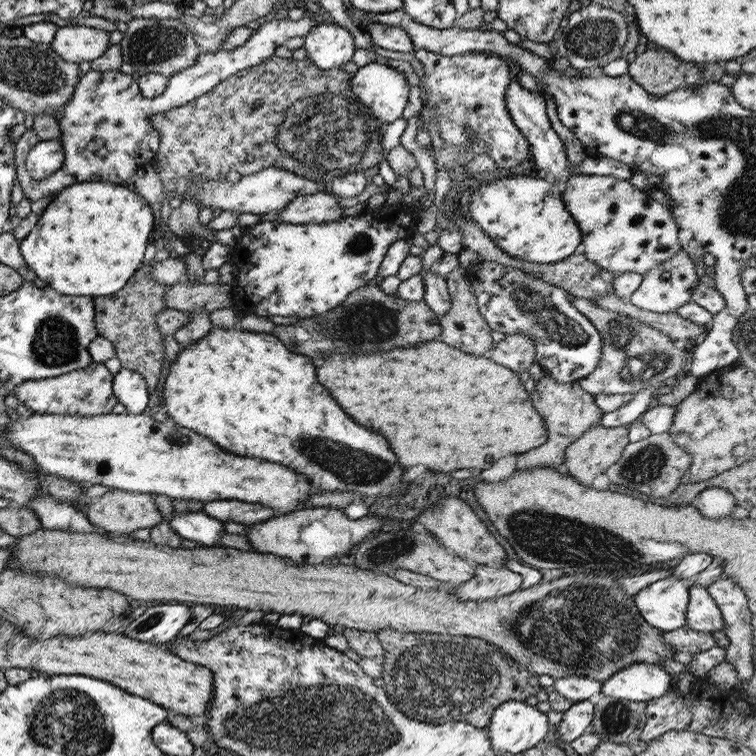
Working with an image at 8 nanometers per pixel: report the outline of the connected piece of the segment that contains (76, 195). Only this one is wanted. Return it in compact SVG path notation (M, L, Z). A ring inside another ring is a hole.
M78 182L58 191L33 230L18 241L25 264L39 280L67 296L115 294L141 265L153 228L149 205L121 184Z

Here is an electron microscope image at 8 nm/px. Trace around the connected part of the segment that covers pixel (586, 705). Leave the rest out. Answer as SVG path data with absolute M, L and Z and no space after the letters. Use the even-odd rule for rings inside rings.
M584 700L573 703L561 713L561 719L556 725L560 743L570 743L575 737L588 731L594 705Z

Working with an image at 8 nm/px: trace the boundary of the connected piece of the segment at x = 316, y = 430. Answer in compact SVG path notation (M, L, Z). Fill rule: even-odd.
M212 325L201 340L180 349L168 370L162 390L167 418L177 426L212 440L225 452L283 464L307 476L317 490L359 492L361 498L373 500L403 494L399 476L405 470L395 464L395 456L391 456L385 440L349 420L315 380L315 368L309 357L289 352L271 333Z

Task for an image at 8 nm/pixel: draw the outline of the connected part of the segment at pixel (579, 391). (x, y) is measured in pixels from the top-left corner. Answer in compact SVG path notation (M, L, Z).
M545 374L535 382L533 392L528 394L531 406L540 414L545 422L547 430L547 440L543 446L529 450L527 454L517 454L515 468L525 470L525 468L547 467L557 468L559 464L564 464L564 450L576 438L579 438L588 428L600 424L602 412L595 406L592 395L585 392L576 382L555 382L550 376Z

